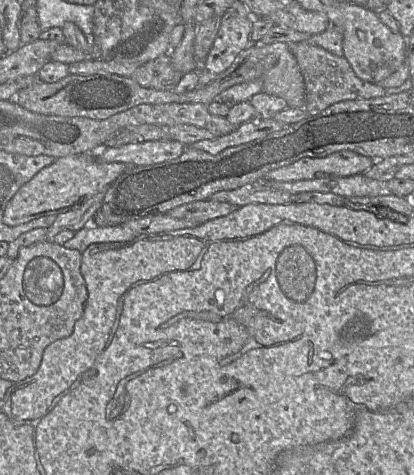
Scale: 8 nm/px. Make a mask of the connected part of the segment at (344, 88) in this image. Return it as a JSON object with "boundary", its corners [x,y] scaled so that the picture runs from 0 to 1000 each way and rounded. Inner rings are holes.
{"boundary":[[[742,91],[696,93],[734,164],[737,221],[744,242],[766,242],[800,221],[860,208],[894,208],[932,200],[932,187],[908,175],[870,166],[831,118],[812,118],[783,101]]]}

